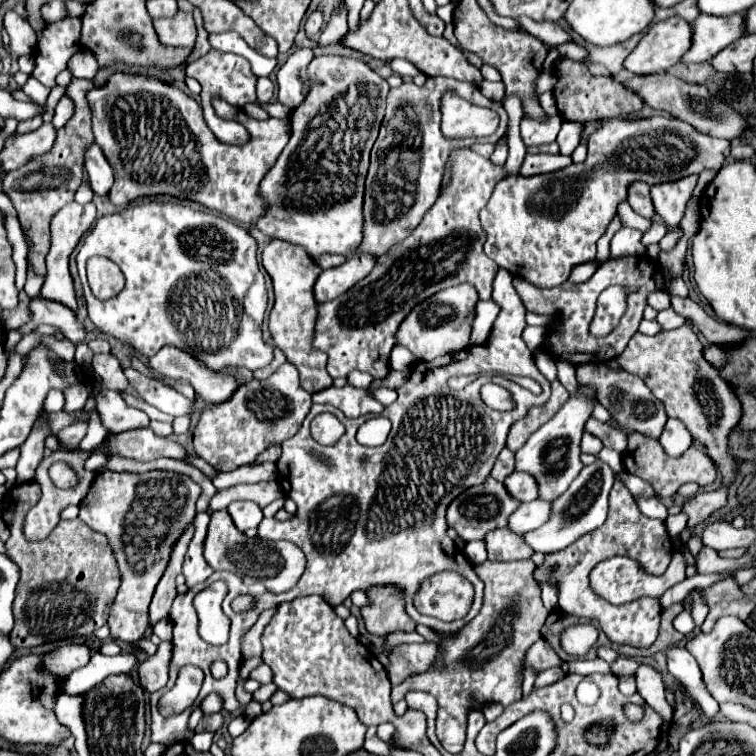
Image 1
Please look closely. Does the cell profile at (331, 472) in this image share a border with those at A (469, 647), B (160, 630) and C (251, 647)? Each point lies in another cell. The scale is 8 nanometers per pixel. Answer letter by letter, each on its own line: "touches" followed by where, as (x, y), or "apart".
A: touches (482, 589)
B: touches (171, 628)
C: touches (250, 629)

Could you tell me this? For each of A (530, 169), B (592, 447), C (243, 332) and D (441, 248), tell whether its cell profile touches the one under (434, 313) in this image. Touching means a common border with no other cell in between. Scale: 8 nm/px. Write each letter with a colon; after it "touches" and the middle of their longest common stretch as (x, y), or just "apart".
A: apart
B: apart
C: apart
D: touches (430, 297)

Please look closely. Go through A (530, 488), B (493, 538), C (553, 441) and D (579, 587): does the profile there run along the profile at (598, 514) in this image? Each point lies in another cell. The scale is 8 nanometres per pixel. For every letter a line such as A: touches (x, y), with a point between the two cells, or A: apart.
A: apart
B: touches (528, 544)
C: touches (570, 484)
D: touches (595, 528)

